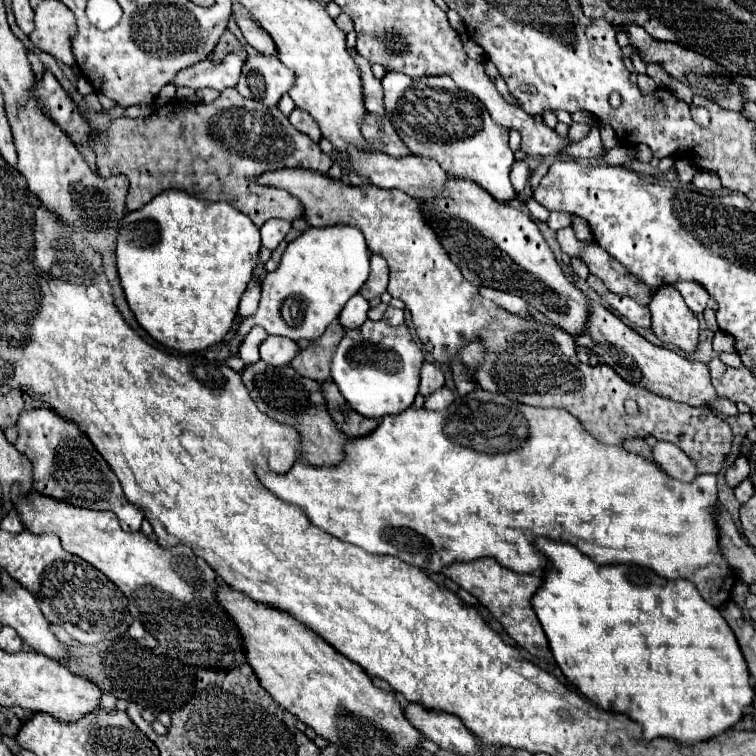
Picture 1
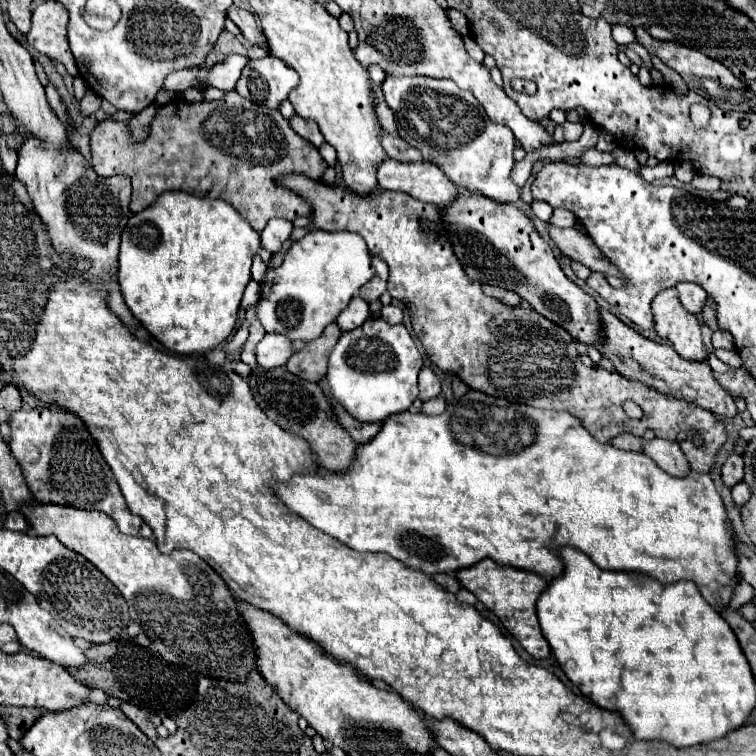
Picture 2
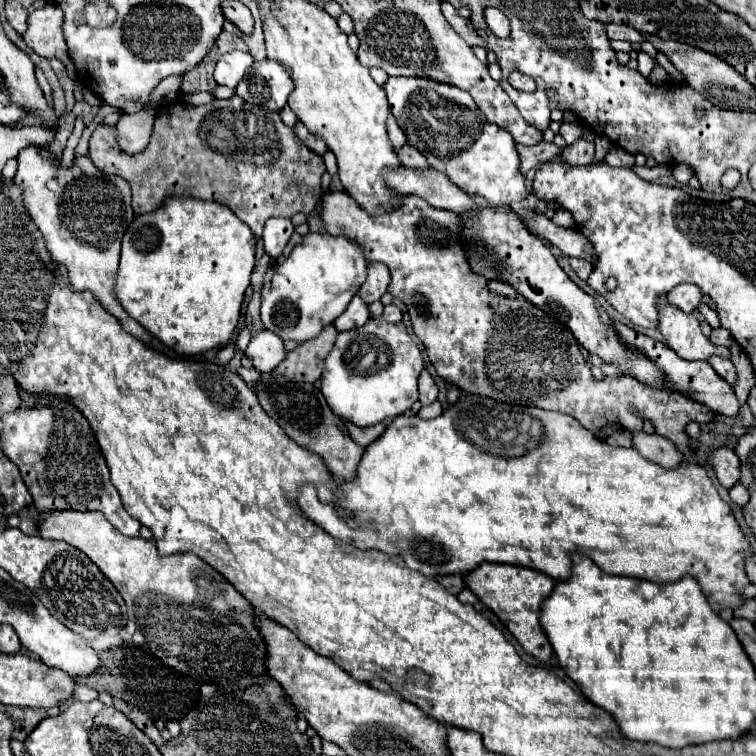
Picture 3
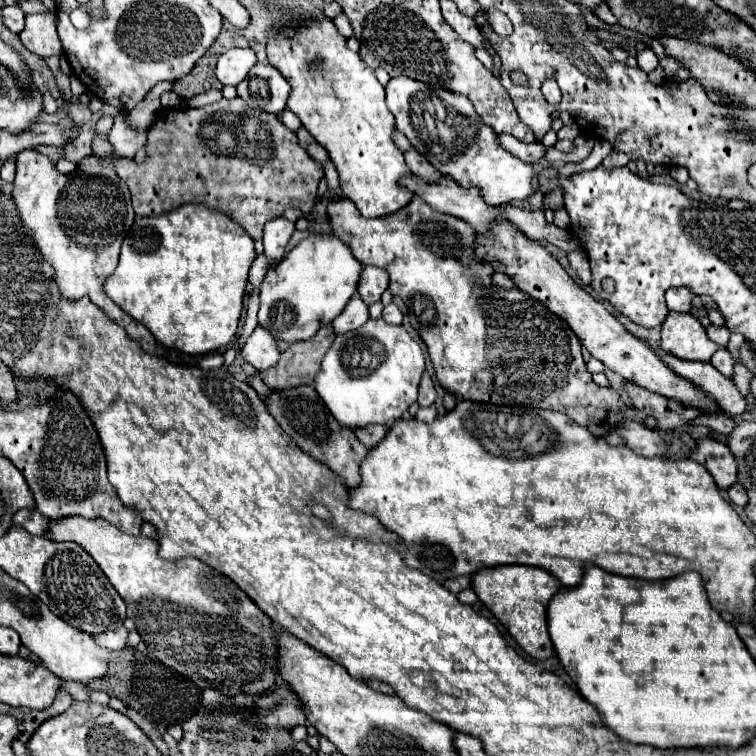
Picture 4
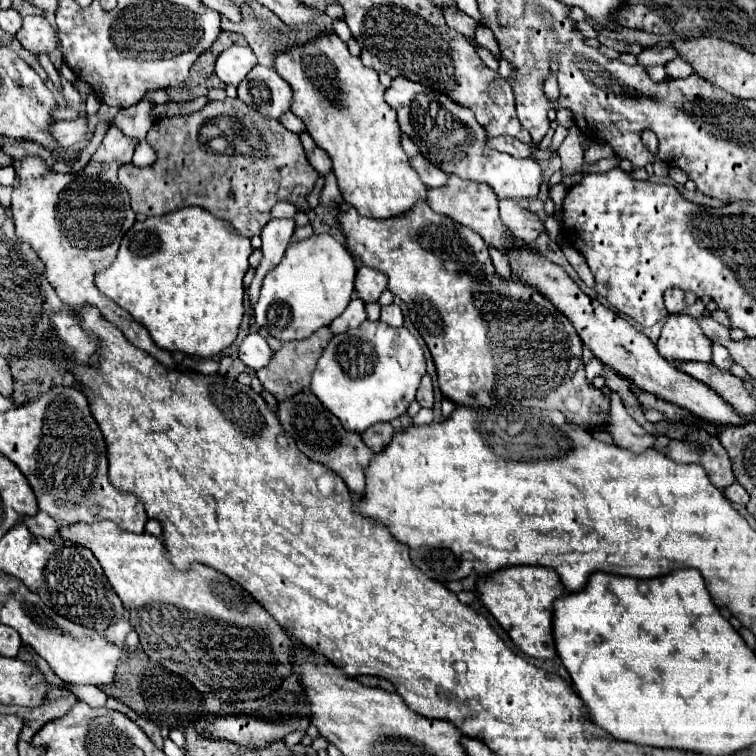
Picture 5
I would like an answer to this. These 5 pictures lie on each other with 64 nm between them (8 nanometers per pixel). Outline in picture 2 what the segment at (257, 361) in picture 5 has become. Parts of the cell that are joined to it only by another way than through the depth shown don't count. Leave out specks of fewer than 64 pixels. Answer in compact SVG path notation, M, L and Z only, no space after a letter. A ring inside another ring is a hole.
M266 334L256 346L258 364L264 368L284 366L292 354L294 354L292 340L284 338L282 334Z

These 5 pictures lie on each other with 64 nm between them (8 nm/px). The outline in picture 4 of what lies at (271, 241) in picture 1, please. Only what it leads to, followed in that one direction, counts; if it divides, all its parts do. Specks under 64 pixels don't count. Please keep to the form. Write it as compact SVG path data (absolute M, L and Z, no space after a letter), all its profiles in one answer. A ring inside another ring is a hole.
M274 218L264 226L264 254L268 264L278 264L282 260L292 232L294 224L286 218Z

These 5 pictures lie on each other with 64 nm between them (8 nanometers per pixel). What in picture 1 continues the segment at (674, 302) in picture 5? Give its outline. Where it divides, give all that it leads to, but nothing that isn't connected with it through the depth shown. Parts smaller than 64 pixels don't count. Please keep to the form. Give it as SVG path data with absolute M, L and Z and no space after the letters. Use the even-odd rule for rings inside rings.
M679 281L676 284L672 284L684 298L686 306L692 310L692 312L704 312L710 296L708 292L698 284L698 282L693 281Z

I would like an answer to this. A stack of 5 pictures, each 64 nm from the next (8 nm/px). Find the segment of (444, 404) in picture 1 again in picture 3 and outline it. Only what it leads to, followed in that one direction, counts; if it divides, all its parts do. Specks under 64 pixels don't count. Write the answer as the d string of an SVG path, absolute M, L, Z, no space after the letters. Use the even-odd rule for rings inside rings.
M438 400L432 402L432 404L428 404L428 406L422 406L420 412L418 412L420 418L436 418L440 414L442 414L442 404Z

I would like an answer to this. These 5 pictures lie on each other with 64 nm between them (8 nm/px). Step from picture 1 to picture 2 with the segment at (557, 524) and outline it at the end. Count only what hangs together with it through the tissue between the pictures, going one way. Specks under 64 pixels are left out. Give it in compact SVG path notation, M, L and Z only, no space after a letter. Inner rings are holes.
M468 390L462 398L448 404L448 408L438 416L428 416L424 412L400 412L400 414L388 416L386 422L382 422L380 432L370 442L356 446L352 472L346 470L342 474L334 474L334 472L320 472L320 474L316 472L316 474L300 474L300 476L296 474L288 482L276 482L274 490L276 490L276 496L292 512L300 514L314 528L334 536L336 540L360 552L386 552L394 556L396 560L408 564L410 568L420 568L428 576L438 574L438 572L456 572L460 568L468 568L480 562L482 558L492 558L494 562L502 566L514 566L518 570L528 570L540 576L554 578L558 576L556 546L568 544L588 554L594 560L594 564L600 566L602 570L636 570L636 572L644 572L660 580L662 584L678 582L678 580L692 580L698 586L704 600L718 612L724 606L728 606L734 586L738 582L738 572L736 572L738 560L734 554L732 526L710 474L690 472L690 476L686 478L674 478L666 474L662 468L658 468L654 460L648 458L646 454L618 450L612 444L600 444L596 438L588 434L588 430L584 430L580 420L576 420L568 412L540 410L526 404L514 404L504 398L494 398L478 390Z

